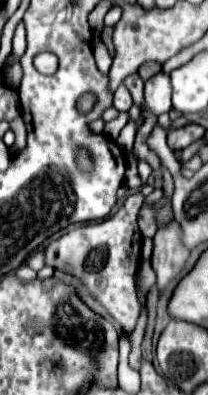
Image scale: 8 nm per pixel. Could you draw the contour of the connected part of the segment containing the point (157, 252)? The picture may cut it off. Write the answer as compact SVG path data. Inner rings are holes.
M171 219L167 225L159 227L155 233L155 247L153 247L153 269L157 273L157 287L163 289L171 279L179 277L183 271L187 259L189 259L189 249L183 245L179 233L179 225L175 225L175 219Z

